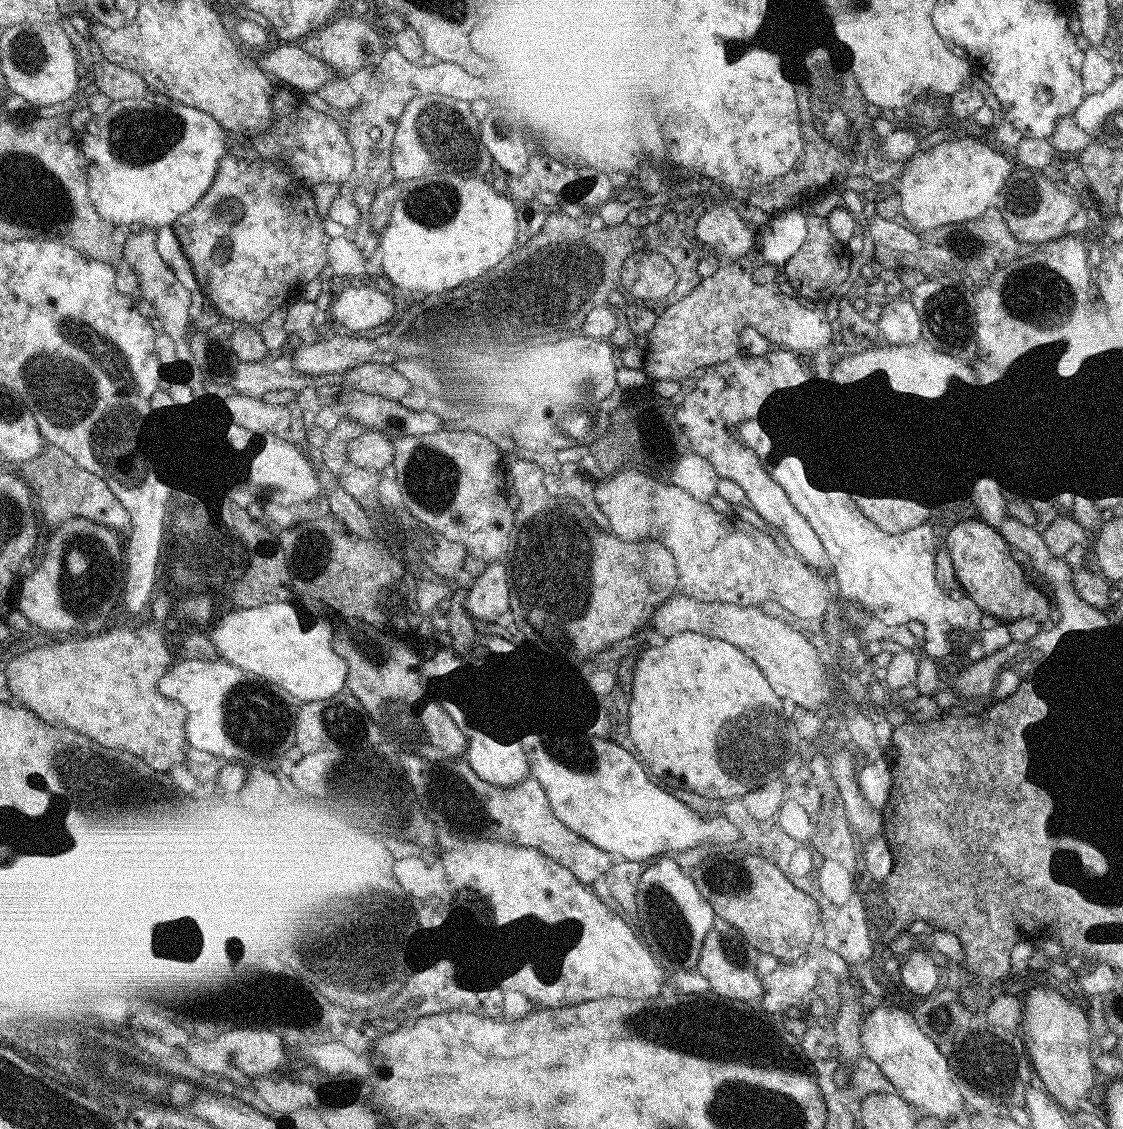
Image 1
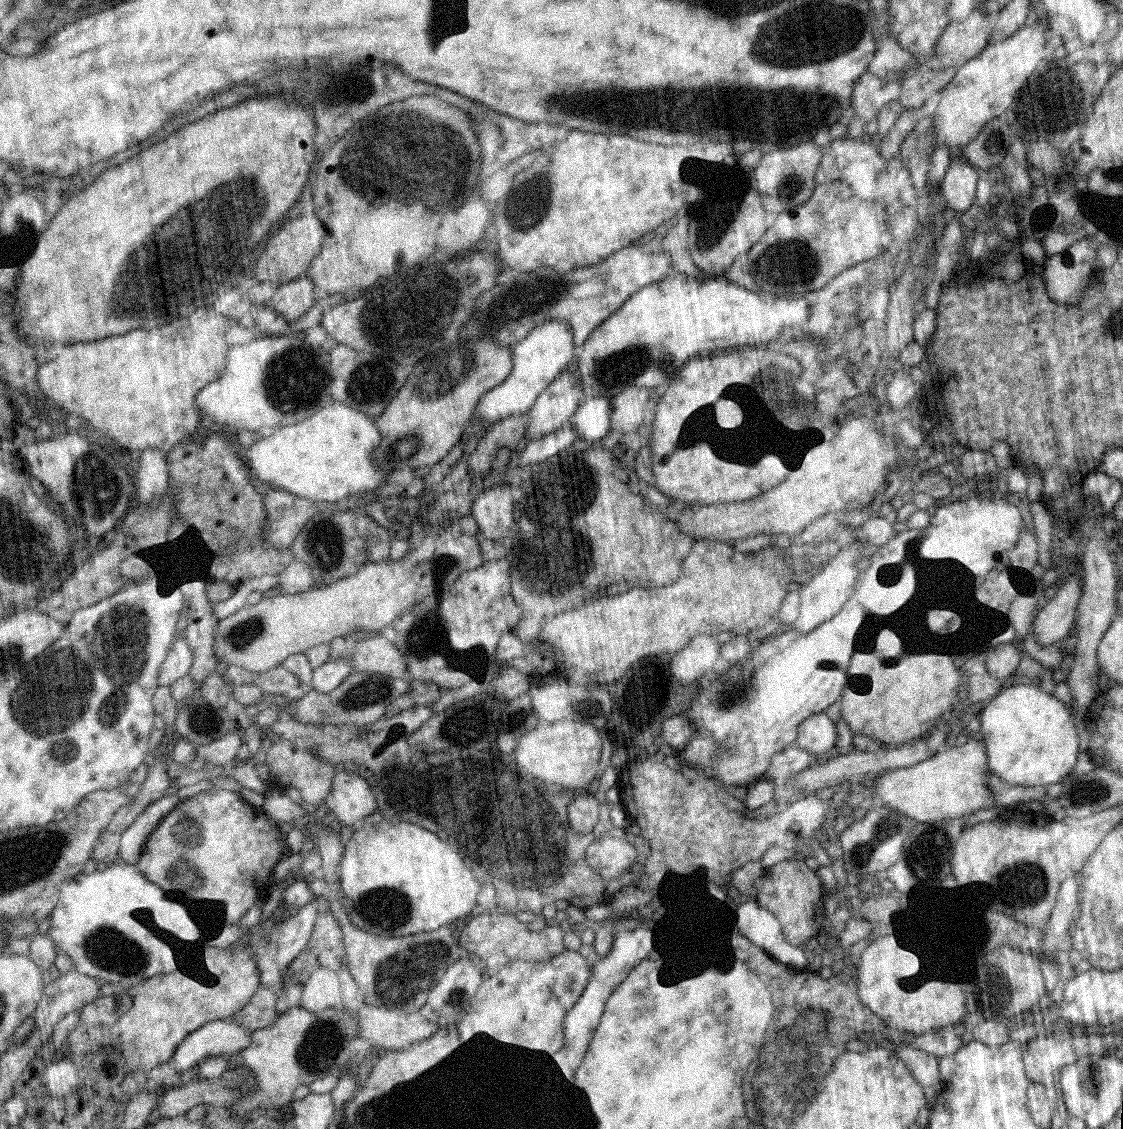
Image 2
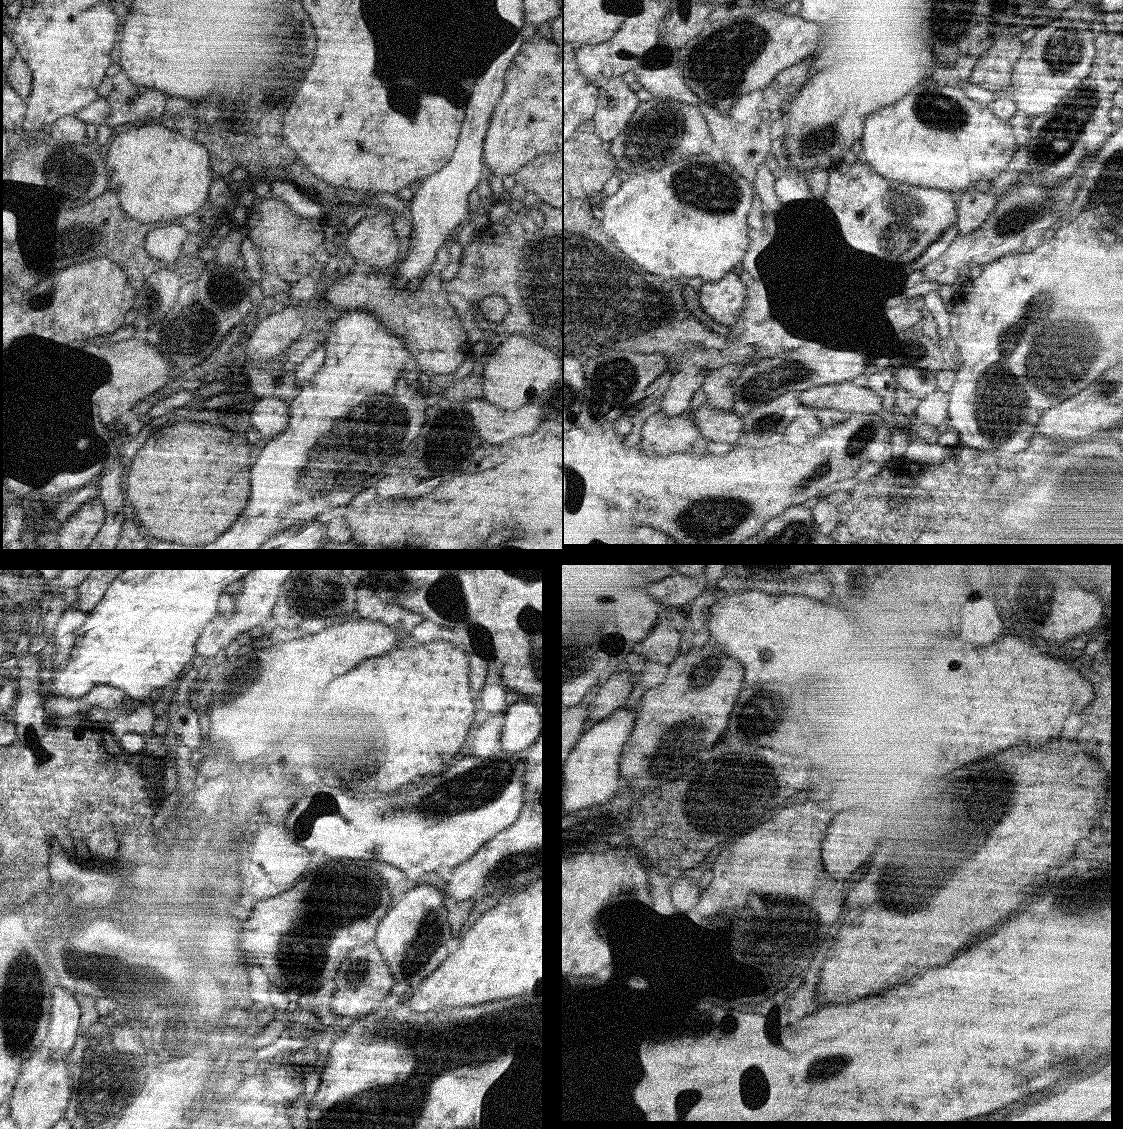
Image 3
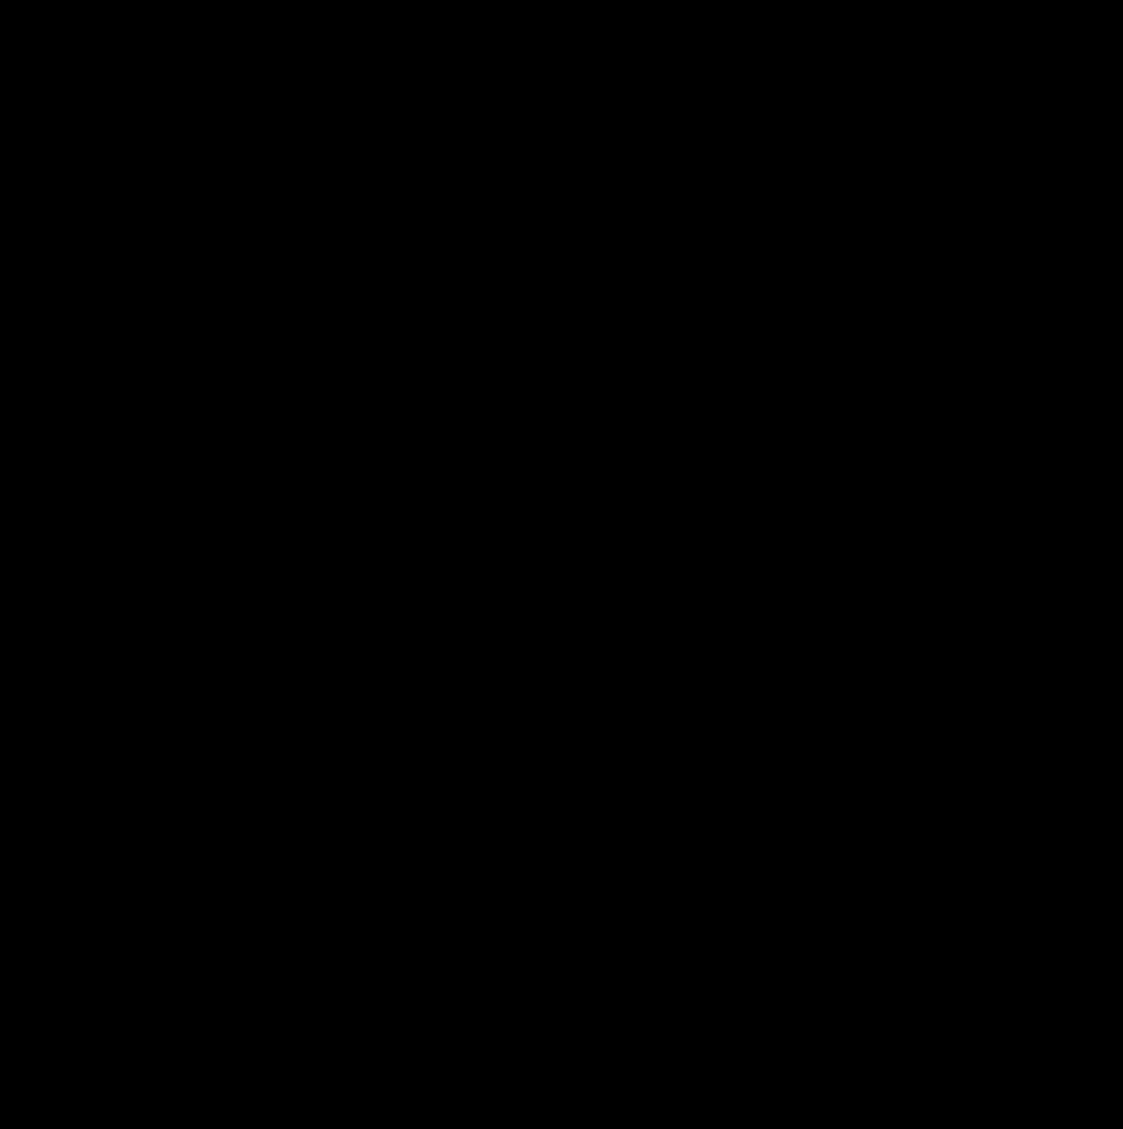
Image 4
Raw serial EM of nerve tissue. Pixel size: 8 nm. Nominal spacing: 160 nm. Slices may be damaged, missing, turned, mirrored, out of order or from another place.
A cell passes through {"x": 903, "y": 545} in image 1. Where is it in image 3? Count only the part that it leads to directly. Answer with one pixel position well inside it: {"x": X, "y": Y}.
{"x": 352, "y": 420}

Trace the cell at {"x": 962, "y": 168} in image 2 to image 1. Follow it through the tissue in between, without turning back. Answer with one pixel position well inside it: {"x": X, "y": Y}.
{"x": 920, "y": 976}

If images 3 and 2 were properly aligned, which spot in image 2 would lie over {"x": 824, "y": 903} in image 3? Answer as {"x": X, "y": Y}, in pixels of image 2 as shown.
{"x": 338, "y": 186}

